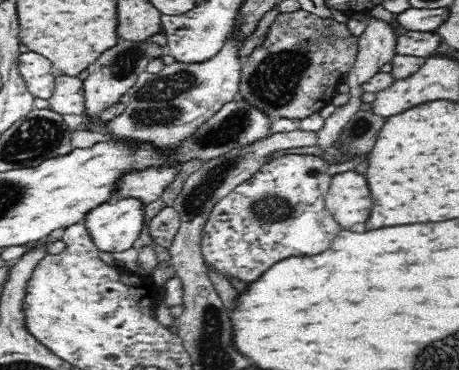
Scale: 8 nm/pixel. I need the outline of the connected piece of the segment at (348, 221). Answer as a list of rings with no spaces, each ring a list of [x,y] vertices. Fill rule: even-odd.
[[[354,170],[333,175],[326,207],[342,227],[366,221],[372,209],[366,177]]]

